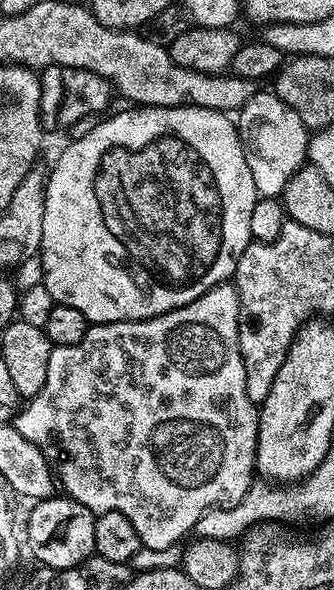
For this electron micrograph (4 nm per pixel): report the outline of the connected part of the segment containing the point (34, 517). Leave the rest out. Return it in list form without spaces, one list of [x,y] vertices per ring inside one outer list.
[[[53,495],[44,498],[43,501],[35,502],[33,509],[28,513],[28,537],[26,533],[26,549],[40,560],[41,566],[49,569],[74,569],[84,564],[89,557],[95,554],[94,547],[94,523],[97,514],[88,509],[82,503],[75,501],[67,495]]]

